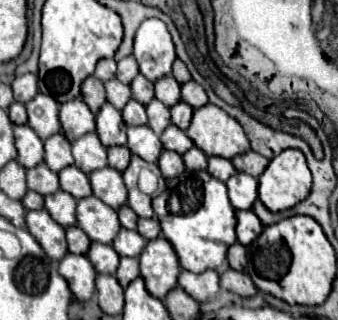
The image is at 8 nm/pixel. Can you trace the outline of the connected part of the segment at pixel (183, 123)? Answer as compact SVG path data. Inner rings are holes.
M178 101L174 107L170 107L170 111L172 111L172 123L174 123L176 127L180 127L180 129L186 131L188 125L190 125L190 121L192 121L194 109L188 107L188 103Z

